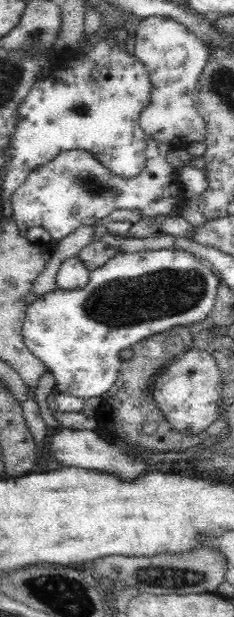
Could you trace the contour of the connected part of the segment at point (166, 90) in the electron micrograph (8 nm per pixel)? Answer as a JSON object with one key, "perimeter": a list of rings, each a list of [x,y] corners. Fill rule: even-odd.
{"perimeter":[[[149,16],[136,28],[134,54],[151,77],[149,105],[140,113],[140,126],[147,139],[168,144],[173,149],[186,148],[189,143],[203,141],[208,135],[204,118],[196,112],[194,92],[203,67],[208,63],[206,44],[183,24],[170,16]]]}

